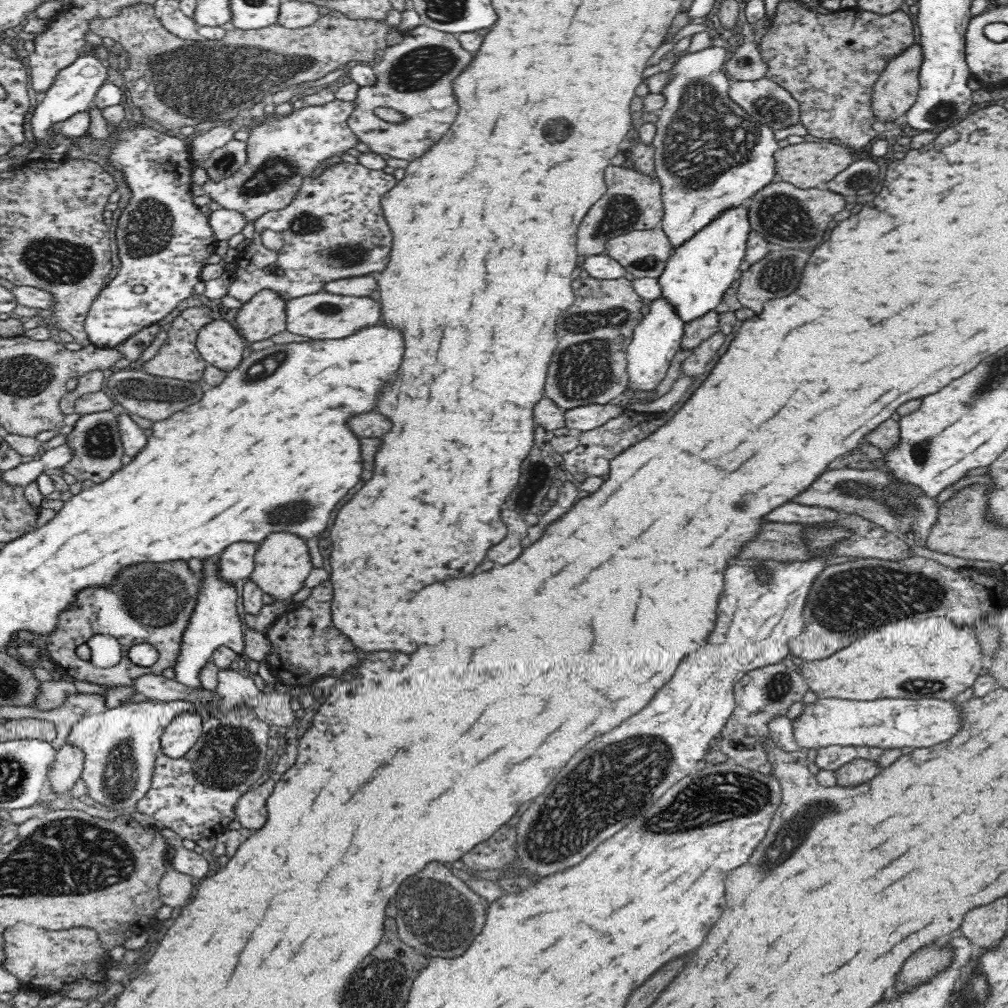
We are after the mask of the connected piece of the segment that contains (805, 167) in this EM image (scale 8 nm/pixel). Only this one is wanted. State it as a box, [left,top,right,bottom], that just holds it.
[774,142,854,189]

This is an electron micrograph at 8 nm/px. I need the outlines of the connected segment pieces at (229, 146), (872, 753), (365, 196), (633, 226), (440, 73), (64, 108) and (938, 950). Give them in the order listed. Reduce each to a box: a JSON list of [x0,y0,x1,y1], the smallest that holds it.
[[192,140,247,180],[814,745,884,771],[227,161,398,304],[578,166,664,256],[347,24,472,161],[32,55,110,152],[893,946,952,990]]

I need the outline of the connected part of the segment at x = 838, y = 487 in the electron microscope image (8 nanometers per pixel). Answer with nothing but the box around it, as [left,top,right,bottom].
[792,469,936,547]

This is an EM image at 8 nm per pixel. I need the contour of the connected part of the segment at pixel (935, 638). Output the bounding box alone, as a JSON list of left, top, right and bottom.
[802,616,987,700]

